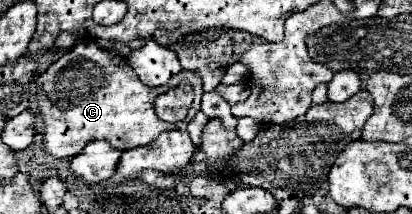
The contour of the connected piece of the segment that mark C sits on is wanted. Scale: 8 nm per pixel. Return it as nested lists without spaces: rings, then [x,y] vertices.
[[[80,42],[36,80],[36,106],[44,120],[44,150],[56,158],[70,158],[82,152],[82,148],[92,140],[106,140],[118,150],[130,150],[150,144],[160,136],[160,132],[186,130],[188,122],[192,122],[200,110],[202,96],[202,78],[194,72],[190,72],[188,78],[194,82],[196,94],[190,116],[184,122],[168,124],[156,116],[154,98],[160,92],[166,92],[170,84],[148,88],[138,80],[138,74],[122,56],[98,48],[94,42]]]

